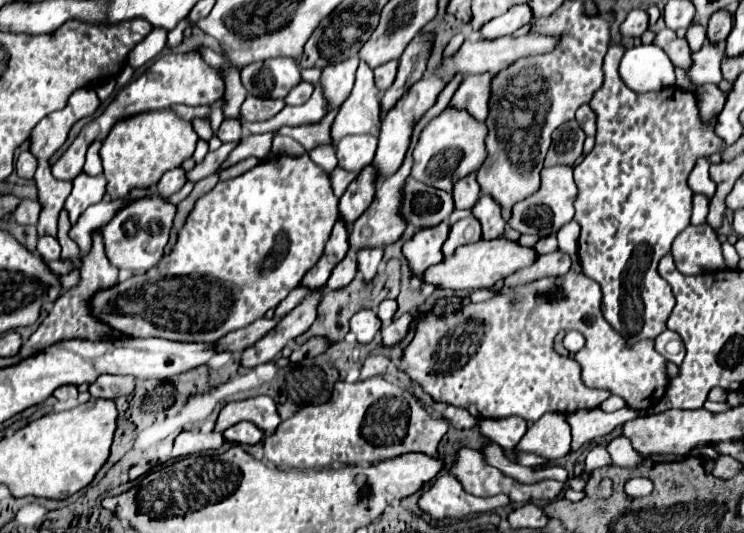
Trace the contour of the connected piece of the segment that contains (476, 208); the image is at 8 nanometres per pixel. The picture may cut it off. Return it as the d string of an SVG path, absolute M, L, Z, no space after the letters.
M481 195L479 201L473 205L471 213L479 219L483 227L483 239L495 239L503 233L505 221L501 217L501 207L491 195Z

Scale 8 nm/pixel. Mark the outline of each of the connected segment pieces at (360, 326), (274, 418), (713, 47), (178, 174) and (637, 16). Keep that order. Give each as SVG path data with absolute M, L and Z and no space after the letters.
M363 309L351 317L351 333L355 333L359 343L371 343L371 339L381 329L381 321L375 311Z
M253 397L253 399L245 399L245 401L237 401L237 403L227 403L217 419L215 431L225 431L235 423L241 421L251 421L255 423L263 433L271 435L277 431L281 417L277 413L277 405L271 397Z
M705 41L699 51L693 53L693 67L689 69L689 77L699 87L701 83L719 83L721 77L721 57L725 53L725 43Z
M181 167L173 169L173 171L167 171L159 181L157 181L157 191L161 197L169 197L173 195L175 191L179 191L181 187L185 185L185 171Z
M633 9L621 25L623 37L641 37L649 27L649 15L643 9Z

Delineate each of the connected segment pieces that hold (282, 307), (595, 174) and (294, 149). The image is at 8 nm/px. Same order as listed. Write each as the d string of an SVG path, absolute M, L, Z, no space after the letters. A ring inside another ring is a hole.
M295 287L279 305L277 305L277 309L275 309L275 317L277 319L281 319L281 317L285 317L291 309L295 309L299 303L301 303L301 299L307 295L307 287Z
M621 43L609 47L605 55L605 83L589 101L589 107L597 115L597 135L593 151L573 167L577 183L575 219L581 225L579 237L579 265L581 271L597 281L603 291L601 311L605 321L629 343L641 339L655 339L667 327L667 319L673 311L675 297L657 273L657 263L671 251L673 239L689 225L693 191L687 185L687 177L699 157L717 153L723 143L715 135L715 119L701 123L697 111L697 99L693 93L685 93L679 87L665 87L661 91L635 93L619 77L619 61L625 53Z
M275 135L273 139L273 153L275 155L291 155L291 157L299 157L305 153L305 149L295 141L295 139L289 139L289 137L283 137L283 135Z

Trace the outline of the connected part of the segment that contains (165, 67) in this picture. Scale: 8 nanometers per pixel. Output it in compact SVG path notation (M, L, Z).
M189 51L189 53L165 53L161 55L139 79L135 79L133 83L129 83L127 87L123 87L117 97L105 107L105 113L97 117L97 121L89 123L79 135L77 139L69 145L69 149L51 165L51 171L57 179L61 181L71 181L73 175L79 175L83 171L83 163L85 163L85 153L87 147L91 145L91 141L97 139L105 139L111 131L111 127L129 115L137 115L143 111L159 111L159 109L169 109L173 105L213 105L217 99L221 99L225 91L225 83L221 79L221 75L209 67L209 65L201 57L199 51Z

